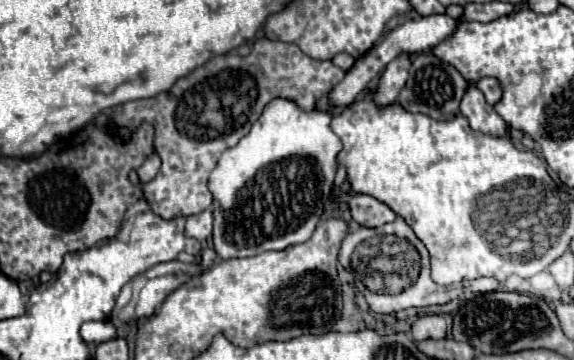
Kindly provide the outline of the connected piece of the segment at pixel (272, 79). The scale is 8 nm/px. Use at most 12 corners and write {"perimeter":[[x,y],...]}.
{"perimeter":[[254,41],[170,91],[118,105],[154,125],[144,199],[164,219],[212,207],[210,171],[268,101],[314,109],[344,79],[294,43]]}

